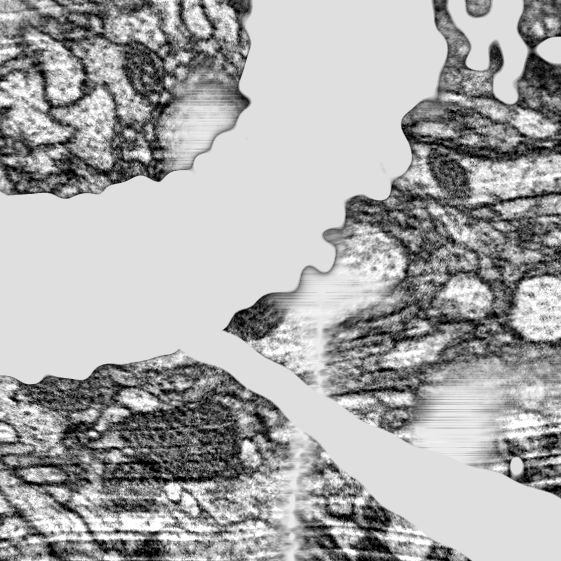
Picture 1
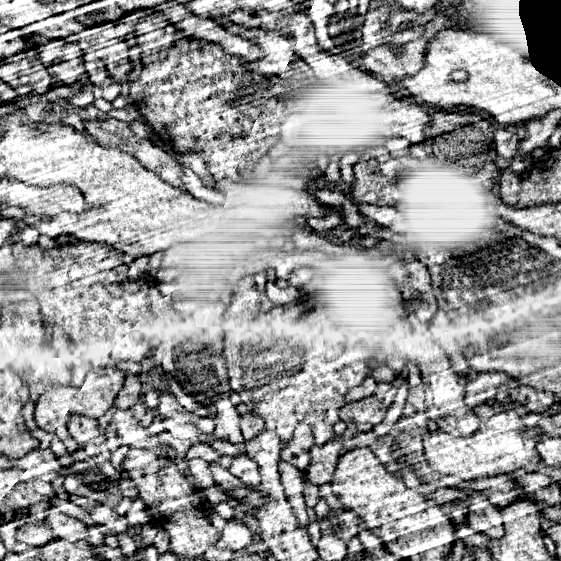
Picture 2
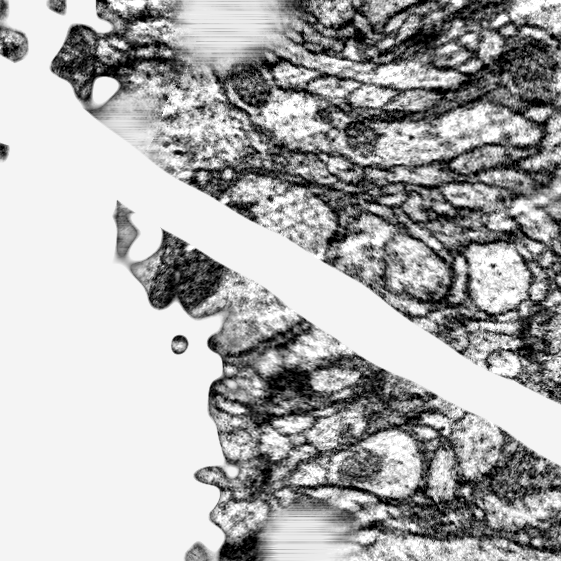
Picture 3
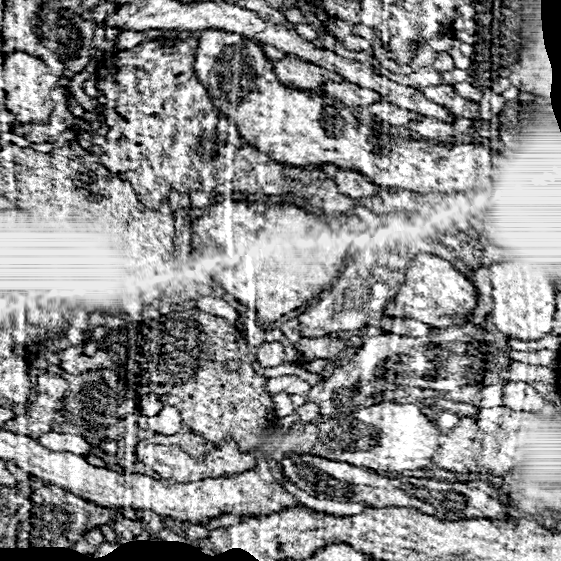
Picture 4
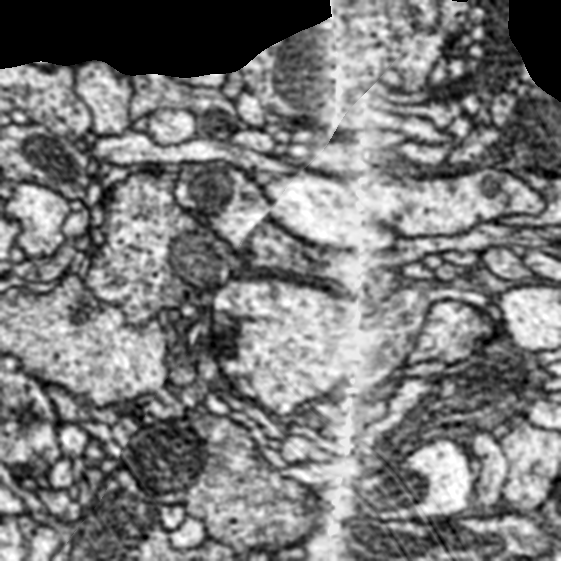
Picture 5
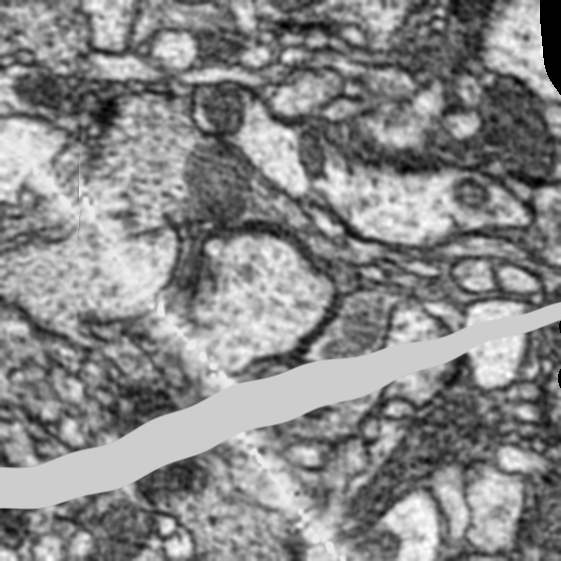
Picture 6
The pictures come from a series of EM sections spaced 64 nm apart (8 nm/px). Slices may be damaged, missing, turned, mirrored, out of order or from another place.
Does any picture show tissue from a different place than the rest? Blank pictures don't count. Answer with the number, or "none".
2

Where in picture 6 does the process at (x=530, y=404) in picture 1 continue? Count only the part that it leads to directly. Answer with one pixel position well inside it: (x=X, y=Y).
(x=510, y=458)

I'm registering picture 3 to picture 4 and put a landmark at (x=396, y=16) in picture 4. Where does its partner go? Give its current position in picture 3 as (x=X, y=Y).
(x=377, y=1)

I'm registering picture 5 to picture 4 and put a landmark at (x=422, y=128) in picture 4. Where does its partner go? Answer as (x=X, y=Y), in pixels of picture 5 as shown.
(x=440, y=162)

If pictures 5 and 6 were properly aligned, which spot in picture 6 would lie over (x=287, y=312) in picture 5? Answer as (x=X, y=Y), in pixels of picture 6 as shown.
(x=263, y=262)

